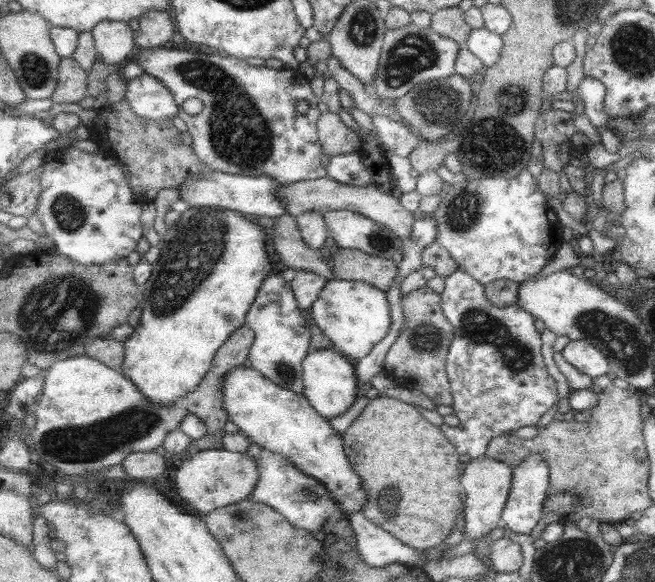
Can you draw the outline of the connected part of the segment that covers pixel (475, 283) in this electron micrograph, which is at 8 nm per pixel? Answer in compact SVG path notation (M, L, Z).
M459 270L444 278L444 288L441 292L441 310L443 310L443 316L448 318L451 324L454 325L455 340L453 340L449 351L446 372L450 378L451 389L454 394L453 414L460 420L459 427L447 428L443 426L443 430L451 438L452 444L458 446L459 452L465 454L466 459L487 456L488 445L491 443L491 440L495 439L495 436L505 436L509 431L514 432L526 426L535 427L537 422L539 422L539 418L541 418L541 414L547 412L553 404L557 405L559 398L557 398L557 390L555 390L555 380L547 374L547 370L545 370L545 366L541 362L541 354L539 354L539 344L541 342L539 342L539 334L537 334L535 326L533 326L533 317L530 313L525 311L519 303L508 307L499 307L499 305L493 304L487 297L486 285L479 282L474 276L471 276L471 273Z

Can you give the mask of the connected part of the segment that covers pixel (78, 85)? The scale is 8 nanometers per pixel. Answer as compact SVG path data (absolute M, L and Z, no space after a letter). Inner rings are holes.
M62 57L60 64L59 84L53 102L77 103L88 95L87 73L75 57Z

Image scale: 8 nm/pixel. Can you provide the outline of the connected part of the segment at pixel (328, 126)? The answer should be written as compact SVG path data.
M323 111L318 122L319 138L323 153L329 158L341 154L361 154L362 138L343 120L341 116L330 111Z

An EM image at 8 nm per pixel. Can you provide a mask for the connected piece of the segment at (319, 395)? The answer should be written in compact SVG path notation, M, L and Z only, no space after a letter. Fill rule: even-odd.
M329 348L313 349L303 362L304 392L302 393L315 411L327 419L345 414L357 397L363 392L357 384L356 368L347 360L347 356Z

